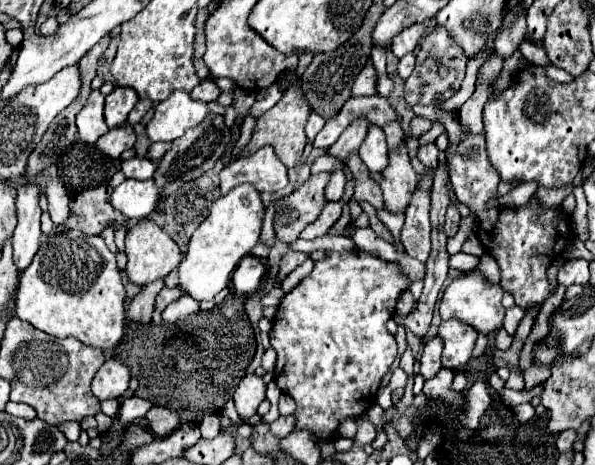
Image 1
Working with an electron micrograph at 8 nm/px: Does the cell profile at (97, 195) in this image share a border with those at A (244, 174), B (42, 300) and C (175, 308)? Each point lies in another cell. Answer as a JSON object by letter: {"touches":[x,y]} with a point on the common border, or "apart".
{"A":"apart","B":{"touches":[81,231]},"C":"apart"}

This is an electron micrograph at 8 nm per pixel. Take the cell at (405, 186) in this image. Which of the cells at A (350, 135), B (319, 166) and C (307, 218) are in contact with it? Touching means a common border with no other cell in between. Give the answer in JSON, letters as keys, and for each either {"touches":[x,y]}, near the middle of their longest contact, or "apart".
{"A":"apart","B":"apart","C":"apart"}

